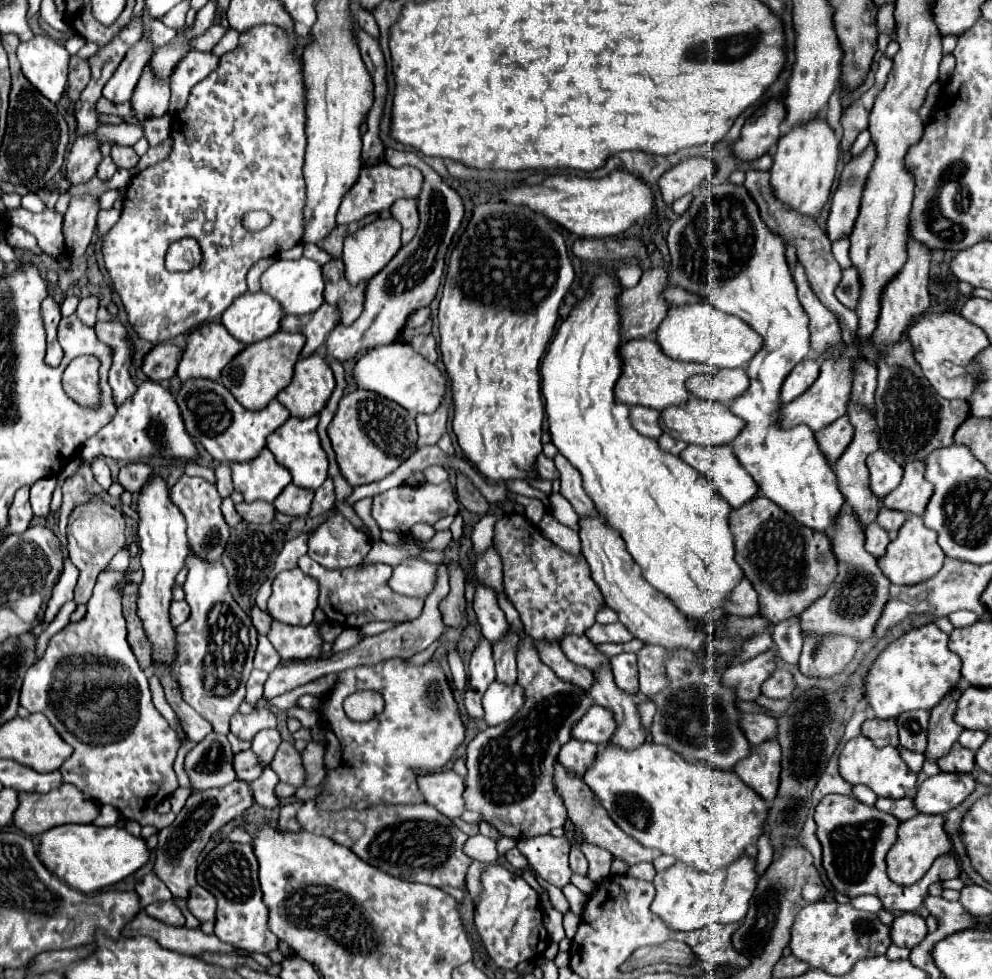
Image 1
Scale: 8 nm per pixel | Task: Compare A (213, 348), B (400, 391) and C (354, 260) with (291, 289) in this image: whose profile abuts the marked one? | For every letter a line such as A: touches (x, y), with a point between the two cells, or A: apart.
A: apart
B: apart
C: apart

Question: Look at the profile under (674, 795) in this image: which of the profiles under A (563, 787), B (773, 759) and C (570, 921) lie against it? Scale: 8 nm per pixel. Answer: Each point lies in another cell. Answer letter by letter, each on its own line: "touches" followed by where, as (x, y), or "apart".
A: touches (627, 834)
B: touches (750, 787)
C: apart

